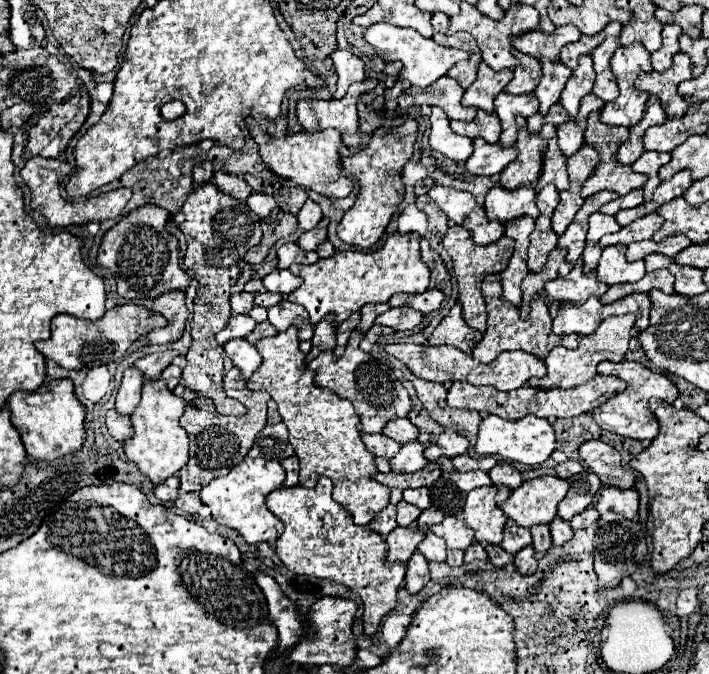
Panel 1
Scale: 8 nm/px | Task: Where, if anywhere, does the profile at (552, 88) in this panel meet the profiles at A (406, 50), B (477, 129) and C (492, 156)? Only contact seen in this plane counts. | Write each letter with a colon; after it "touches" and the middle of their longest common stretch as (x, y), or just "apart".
A: apart
B: apart
C: apart

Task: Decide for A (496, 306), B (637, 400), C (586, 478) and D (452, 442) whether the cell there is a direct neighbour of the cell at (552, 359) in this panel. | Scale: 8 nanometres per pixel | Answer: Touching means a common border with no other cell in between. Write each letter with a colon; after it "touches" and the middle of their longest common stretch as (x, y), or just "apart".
A: touches (563, 346)
B: touches (608, 361)
C: apart
D: apart

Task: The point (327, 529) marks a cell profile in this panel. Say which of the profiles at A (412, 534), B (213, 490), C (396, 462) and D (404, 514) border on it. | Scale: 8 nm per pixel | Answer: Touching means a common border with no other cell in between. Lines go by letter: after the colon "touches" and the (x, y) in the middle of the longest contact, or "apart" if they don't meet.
A: touches (386, 555)
B: touches (274, 513)
C: apart
D: apart

